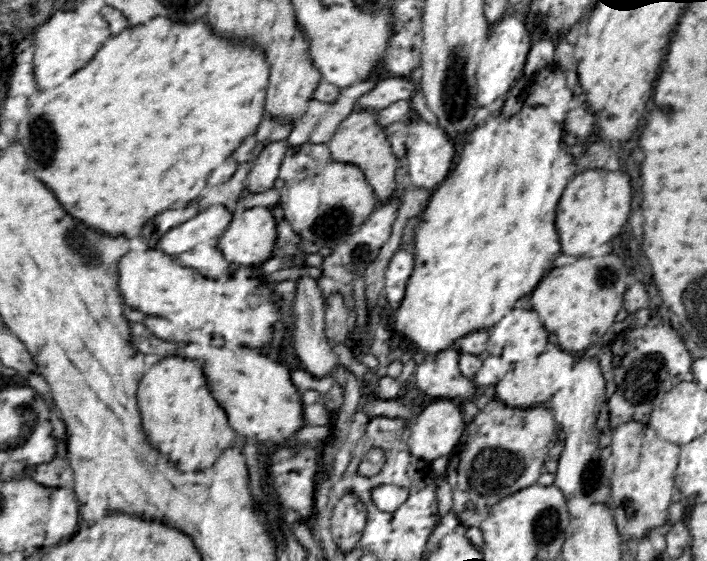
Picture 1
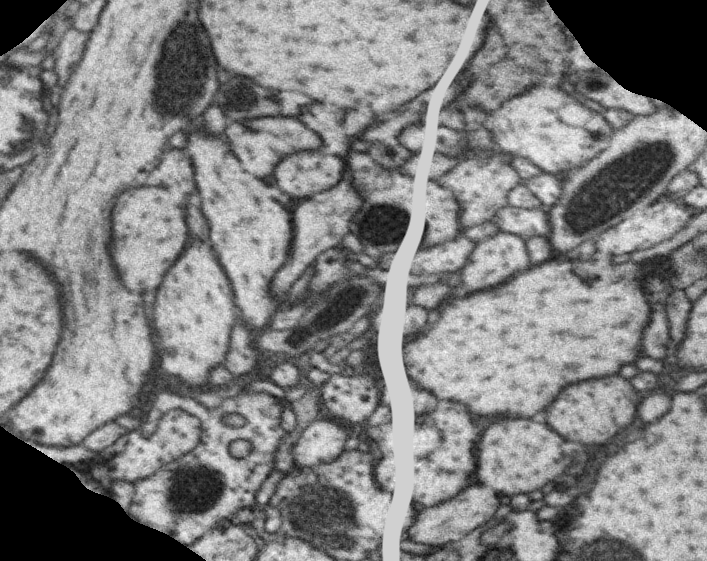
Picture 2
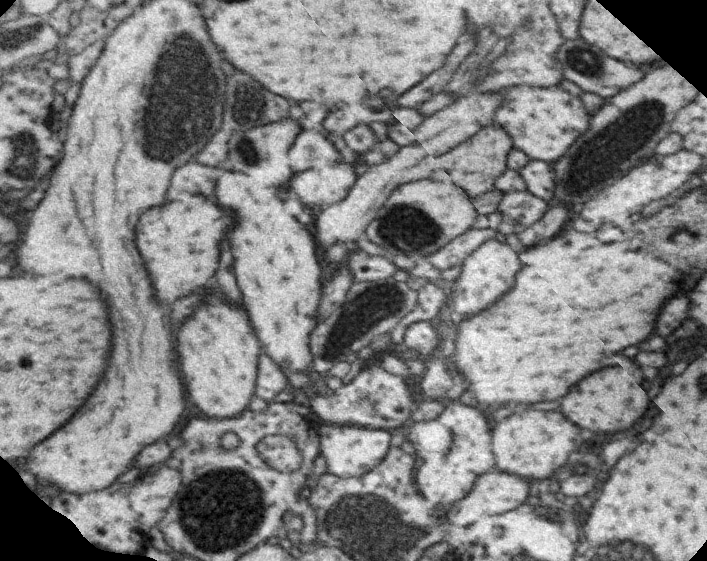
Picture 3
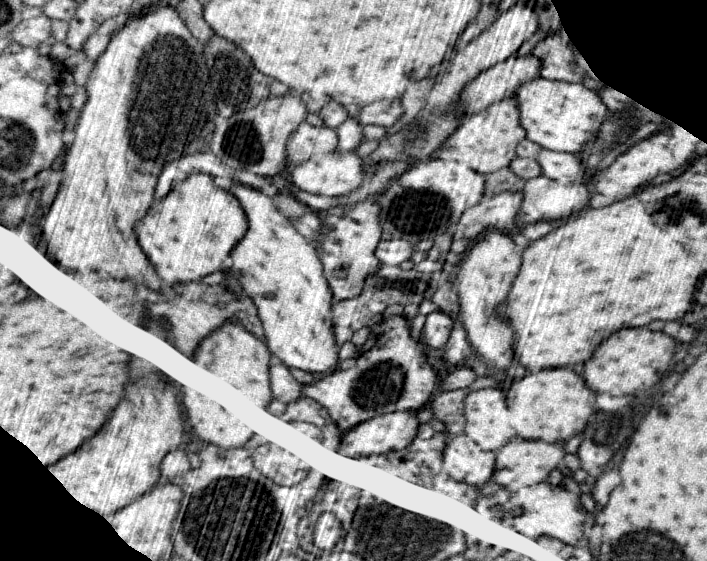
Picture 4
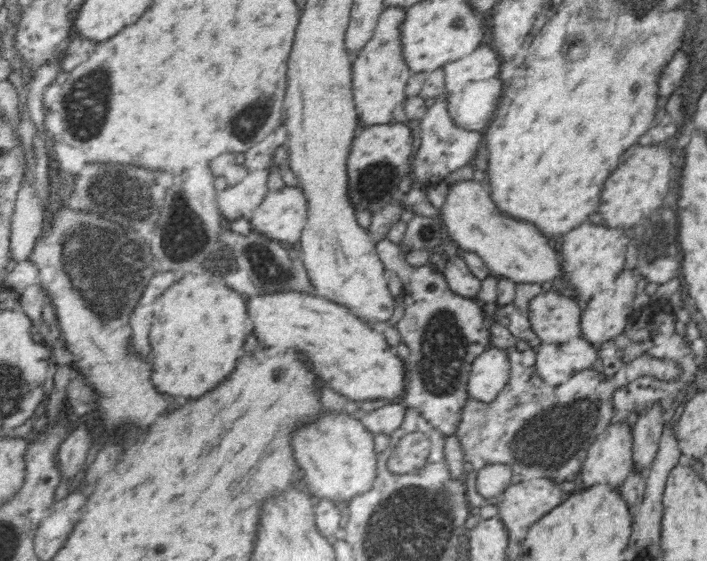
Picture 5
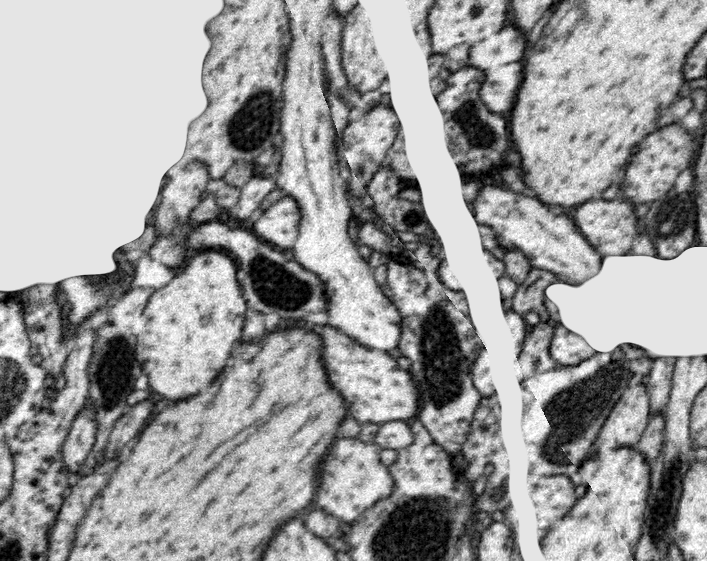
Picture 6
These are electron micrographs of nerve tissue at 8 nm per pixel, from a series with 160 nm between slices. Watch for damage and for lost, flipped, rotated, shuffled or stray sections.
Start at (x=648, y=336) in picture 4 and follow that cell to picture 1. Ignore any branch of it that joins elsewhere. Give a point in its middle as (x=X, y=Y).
(x=597, y=204)

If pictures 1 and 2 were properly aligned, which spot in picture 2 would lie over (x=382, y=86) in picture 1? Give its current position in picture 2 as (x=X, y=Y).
(x=520, y=166)

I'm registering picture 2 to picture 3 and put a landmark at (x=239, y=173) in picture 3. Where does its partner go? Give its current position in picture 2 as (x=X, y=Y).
(x=229, y=156)

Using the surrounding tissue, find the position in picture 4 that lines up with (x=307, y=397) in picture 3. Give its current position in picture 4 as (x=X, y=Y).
(x=314, y=386)

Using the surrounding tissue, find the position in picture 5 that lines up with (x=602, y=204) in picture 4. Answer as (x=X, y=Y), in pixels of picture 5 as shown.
(x=506, y=82)

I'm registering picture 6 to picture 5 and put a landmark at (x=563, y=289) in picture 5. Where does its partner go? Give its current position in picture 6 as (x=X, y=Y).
(x=569, y=276)

